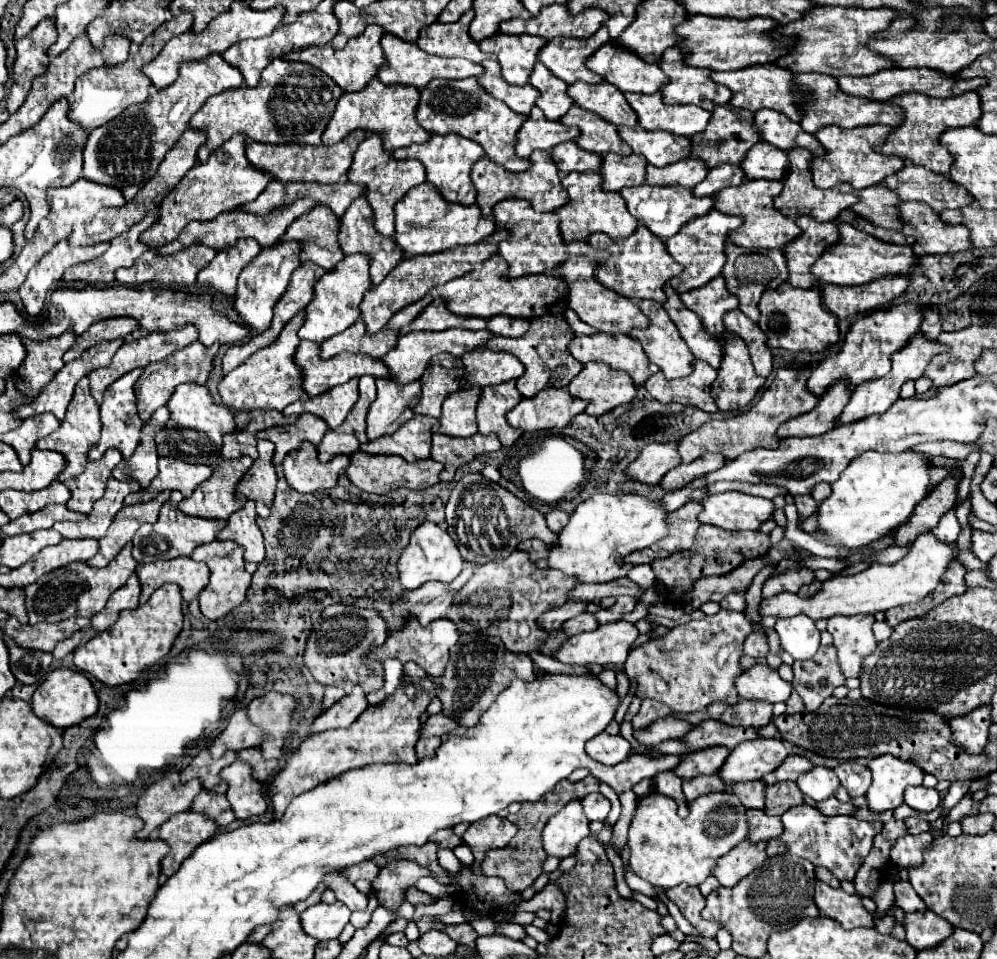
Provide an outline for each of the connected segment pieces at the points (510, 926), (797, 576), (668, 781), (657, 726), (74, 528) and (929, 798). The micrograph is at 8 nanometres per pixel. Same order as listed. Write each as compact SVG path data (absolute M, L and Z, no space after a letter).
M500 921L496 925L496 933L500 935L506 935L506 937L512 937L512 939L522 939L526 935L524 927L518 925L518 923L508 923L508 921Z
M800 567L800 569L786 569L782 573L774 573L762 587L762 595L764 597L774 597L782 591L790 591L796 593L802 585L808 585L814 581L814 573L812 569Z
M674 771L658 773L654 779L656 779L656 791L666 797L672 797L678 803L678 815L684 819L688 815L688 801L682 793L682 781L674 777Z
M664 717L664 719L658 719L658 721L650 723L646 729L636 729L634 737L642 745L654 747L654 745L658 745L658 743L662 743L666 739L680 739L690 729L692 729L692 725L686 723L686 721L680 721L676 717Z
M60 521L54 525L56 531L60 531L66 539L76 539L76 537L82 537L82 531L80 531L80 525L74 523L74 521Z
M910 787L904 793L904 801L906 805L910 805L916 811L934 811L940 805L940 795L936 789L928 789L928 787Z

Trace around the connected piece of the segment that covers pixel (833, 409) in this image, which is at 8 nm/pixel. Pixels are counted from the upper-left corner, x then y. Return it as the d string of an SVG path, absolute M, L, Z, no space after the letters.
M838 381L838 385L832 385L820 397L818 405L810 413L804 413L802 417L794 417L794 419L782 423L776 433L778 433L780 439L784 439L784 437L814 437L814 435L822 435L822 433L826 433L826 431L836 427L836 419L842 413L842 409L846 407L846 401L850 401L850 387L846 385L846 381Z

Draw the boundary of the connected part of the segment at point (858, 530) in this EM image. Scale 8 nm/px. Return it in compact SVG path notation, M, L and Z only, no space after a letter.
M864 453L842 471L842 477L832 483L832 493L820 503L814 537L822 543L848 549L860 549L882 539L898 523L906 521L914 507L926 497L930 481L928 469L930 463L922 453Z

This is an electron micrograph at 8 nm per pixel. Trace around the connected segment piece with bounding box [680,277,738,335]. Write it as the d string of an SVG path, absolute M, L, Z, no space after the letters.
M716 277L714 281L706 283L702 289L692 289L688 293L682 293L680 299L688 309L692 309L702 317L704 329L712 335L724 333L722 317L728 311L738 309L738 297L728 293L724 277Z

